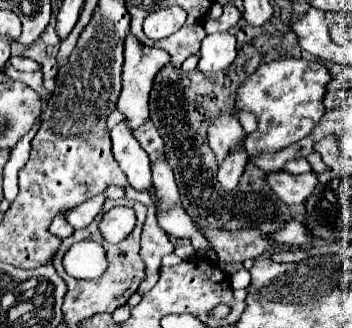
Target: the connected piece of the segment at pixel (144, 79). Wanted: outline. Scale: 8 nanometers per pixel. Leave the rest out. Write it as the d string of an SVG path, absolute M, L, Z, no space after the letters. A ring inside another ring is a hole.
M128 34L124 44L124 70L122 70L122 90L118 98L118 110L128 118L130 128L138 128L150 114L148 108L148 94L152 90L154 76L170 62L170 56L164 50L154 50L136 40L136 36Z

